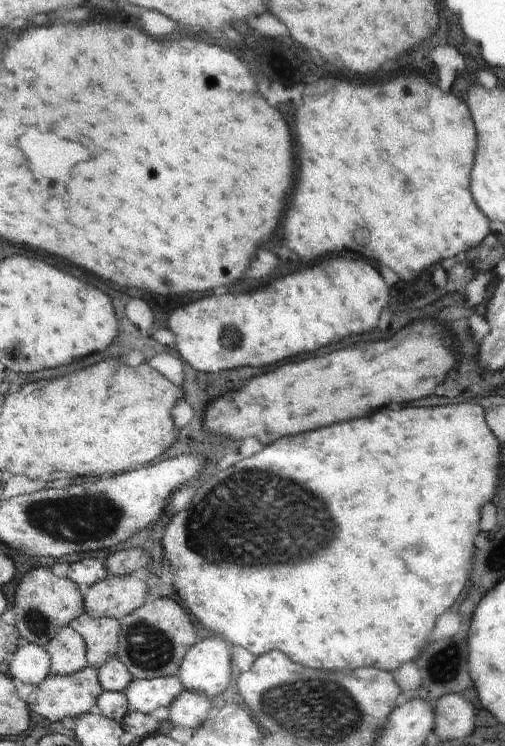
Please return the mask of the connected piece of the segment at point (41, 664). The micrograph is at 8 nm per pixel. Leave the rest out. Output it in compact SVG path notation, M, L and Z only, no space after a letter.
M23 642L8 660L12 679L30 686L42 684L50 674L50 655L45 647Z

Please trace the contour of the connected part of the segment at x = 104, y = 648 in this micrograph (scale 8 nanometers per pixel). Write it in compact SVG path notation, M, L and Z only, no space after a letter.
M85 612L69 624L84 639L88 667L100 668L104 662L116 657L120 640L120 619L92 618Z

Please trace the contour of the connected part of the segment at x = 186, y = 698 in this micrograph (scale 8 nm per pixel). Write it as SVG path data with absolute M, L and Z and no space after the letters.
M184 690L170 706L168 720L172 726L194 730L202 726L214 711L212 699L201 692Z

